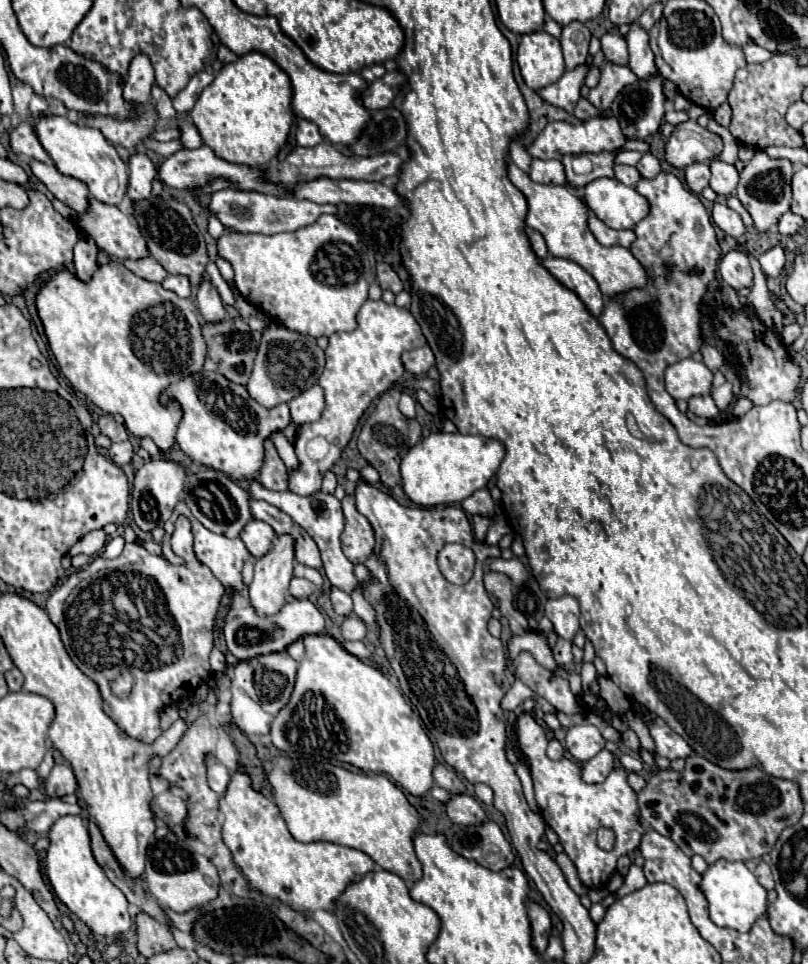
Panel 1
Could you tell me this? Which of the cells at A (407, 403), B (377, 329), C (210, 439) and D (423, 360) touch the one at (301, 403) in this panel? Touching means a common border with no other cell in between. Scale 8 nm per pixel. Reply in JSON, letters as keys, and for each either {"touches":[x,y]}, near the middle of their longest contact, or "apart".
{"A":"apart","B":{"touches":[323,408]},"C":{"touches":[289,411]},"D":"apart"}

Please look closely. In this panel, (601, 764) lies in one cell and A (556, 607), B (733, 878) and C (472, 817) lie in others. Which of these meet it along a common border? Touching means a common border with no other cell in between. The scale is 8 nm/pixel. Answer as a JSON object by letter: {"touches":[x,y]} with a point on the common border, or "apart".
{"A":"apart","B":"apart","C":"apart"}

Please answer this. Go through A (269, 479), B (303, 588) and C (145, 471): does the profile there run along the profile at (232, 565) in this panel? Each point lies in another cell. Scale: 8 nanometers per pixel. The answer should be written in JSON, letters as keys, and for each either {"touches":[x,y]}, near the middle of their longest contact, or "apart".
{"A":"apart","B":"apart","C":{"touches":[173,512]}}

